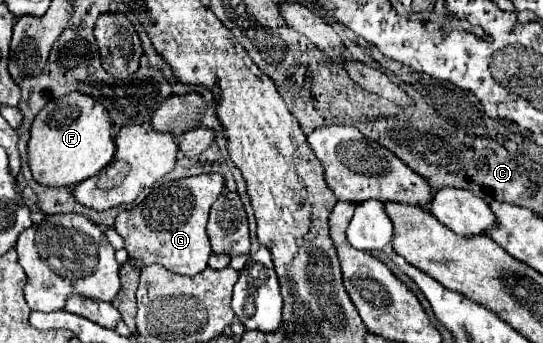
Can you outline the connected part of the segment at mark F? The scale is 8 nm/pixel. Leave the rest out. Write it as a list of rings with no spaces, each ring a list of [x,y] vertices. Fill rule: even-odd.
[[[67,94],[59,100],[51,100],[33,120],[31,132],[29,132],[29,142],[27,142],[27,164],[33,174],[33,180],[49,186],[49,188],[59,188],[59,186],[77,186],[79,182],[95,176],[99,170],[103,170],[115,154],[115,142],[113,142],[113,124],[107,118],[107,110],[95,102],[87,94]]]

